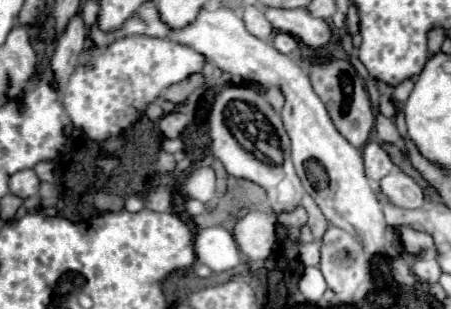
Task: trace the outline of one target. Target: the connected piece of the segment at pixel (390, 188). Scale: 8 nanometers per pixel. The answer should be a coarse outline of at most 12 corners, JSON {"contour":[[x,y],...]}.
{"contour":[[395,169],[379,181],[397,207],[423,207],[421,187]]}

